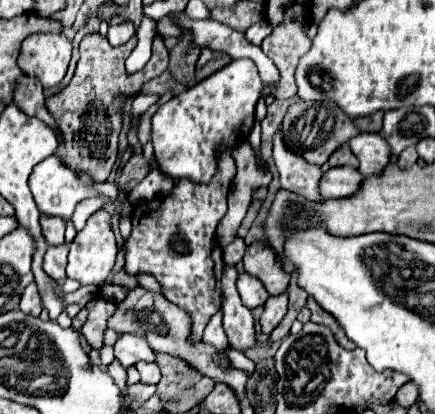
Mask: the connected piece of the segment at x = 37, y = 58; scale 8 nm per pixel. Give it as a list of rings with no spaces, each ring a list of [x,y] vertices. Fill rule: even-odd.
[[[63,32],[31,34],[21,44],[19,68],[27,76],[35,76],[43,86],[57,86],[71,60],[71,42]]]

